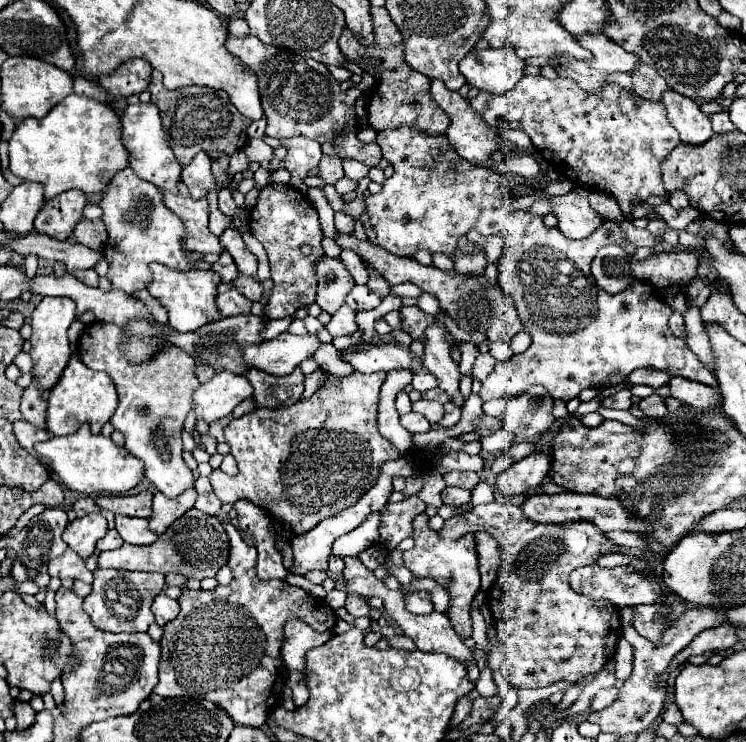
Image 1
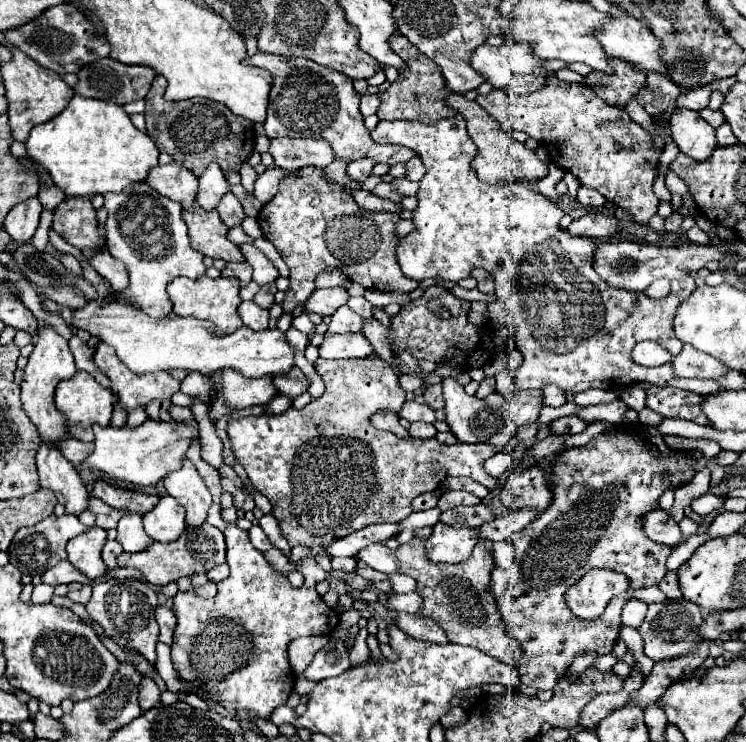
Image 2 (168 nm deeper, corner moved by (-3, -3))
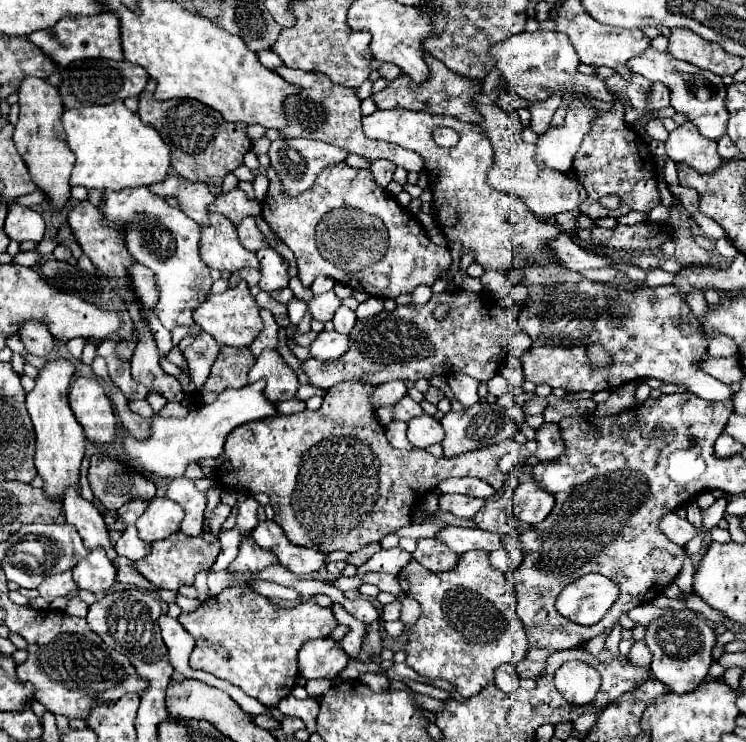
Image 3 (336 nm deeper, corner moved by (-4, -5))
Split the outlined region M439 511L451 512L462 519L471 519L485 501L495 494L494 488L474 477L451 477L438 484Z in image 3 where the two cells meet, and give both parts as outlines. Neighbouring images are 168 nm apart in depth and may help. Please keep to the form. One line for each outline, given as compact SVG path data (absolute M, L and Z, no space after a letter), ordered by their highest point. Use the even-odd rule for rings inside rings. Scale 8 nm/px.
M451 477L443 480L438 484L436 492L439 494L462 494L465 496L473 496L486 501L491 499L495 494L494 488L474 477Z
M439 494L439 497L439 511L451 512L462 519L471 519L485 504L481 498L462 494Z

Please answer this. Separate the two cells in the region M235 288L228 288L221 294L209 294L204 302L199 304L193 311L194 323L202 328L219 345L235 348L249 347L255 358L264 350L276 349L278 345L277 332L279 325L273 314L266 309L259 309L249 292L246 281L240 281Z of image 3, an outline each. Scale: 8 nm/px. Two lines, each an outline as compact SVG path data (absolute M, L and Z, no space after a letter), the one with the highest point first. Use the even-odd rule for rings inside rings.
M240 281L235 288L228 288L221 294L209 294L204 302L193 311L194 323L202 328L219 345L235 348L250 347L257 334L262 330L263 322L260 318L259 306L249 292L246 281Z
M259 309L259 313L263 327L249 347L255 358L258 358L262 351L267 349L274 350L278 345L277 332L279 331L279 325L276 324L273 314L266 309Z

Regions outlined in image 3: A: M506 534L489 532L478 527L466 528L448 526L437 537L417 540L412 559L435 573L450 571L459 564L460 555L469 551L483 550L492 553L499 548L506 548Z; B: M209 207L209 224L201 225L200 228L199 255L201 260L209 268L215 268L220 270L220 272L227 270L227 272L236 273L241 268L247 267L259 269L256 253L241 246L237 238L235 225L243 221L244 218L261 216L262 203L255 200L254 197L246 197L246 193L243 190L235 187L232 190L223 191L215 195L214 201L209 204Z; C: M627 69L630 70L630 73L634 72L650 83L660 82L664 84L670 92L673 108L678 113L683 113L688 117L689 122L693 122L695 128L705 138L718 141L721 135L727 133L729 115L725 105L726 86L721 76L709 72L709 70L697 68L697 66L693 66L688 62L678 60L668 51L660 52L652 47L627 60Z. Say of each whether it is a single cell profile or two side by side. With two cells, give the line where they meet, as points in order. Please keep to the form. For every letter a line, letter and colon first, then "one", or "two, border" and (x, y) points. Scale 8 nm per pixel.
A: two, border (437, 536), (448, 547), (459, 555)
B: two, border (210, 211), (220, 213), (235, 224)
C: one

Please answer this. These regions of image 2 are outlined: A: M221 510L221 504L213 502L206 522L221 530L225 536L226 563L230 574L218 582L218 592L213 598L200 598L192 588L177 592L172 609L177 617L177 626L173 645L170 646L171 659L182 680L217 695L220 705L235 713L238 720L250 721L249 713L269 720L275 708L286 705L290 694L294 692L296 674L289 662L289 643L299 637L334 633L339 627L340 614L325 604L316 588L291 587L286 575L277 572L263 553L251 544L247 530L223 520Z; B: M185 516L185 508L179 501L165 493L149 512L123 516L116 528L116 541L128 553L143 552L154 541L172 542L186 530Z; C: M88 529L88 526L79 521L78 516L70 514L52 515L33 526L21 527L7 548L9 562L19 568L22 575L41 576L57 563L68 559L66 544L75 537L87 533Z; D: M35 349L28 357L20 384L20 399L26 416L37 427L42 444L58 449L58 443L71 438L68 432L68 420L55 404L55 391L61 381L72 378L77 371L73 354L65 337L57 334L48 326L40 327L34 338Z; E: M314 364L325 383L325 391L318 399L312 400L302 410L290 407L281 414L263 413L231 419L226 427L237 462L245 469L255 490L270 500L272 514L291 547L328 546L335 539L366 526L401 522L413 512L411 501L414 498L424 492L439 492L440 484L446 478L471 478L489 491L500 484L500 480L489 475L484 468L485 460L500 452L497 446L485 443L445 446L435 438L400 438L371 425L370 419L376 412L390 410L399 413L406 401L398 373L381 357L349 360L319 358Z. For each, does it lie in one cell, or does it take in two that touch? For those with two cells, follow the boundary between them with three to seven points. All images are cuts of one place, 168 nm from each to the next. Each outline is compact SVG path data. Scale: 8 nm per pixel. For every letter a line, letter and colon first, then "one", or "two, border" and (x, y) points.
A: one
B: two, border (142, 515), (141, 520), (144, 532), (153, 541)
C: one
D: one
E: one

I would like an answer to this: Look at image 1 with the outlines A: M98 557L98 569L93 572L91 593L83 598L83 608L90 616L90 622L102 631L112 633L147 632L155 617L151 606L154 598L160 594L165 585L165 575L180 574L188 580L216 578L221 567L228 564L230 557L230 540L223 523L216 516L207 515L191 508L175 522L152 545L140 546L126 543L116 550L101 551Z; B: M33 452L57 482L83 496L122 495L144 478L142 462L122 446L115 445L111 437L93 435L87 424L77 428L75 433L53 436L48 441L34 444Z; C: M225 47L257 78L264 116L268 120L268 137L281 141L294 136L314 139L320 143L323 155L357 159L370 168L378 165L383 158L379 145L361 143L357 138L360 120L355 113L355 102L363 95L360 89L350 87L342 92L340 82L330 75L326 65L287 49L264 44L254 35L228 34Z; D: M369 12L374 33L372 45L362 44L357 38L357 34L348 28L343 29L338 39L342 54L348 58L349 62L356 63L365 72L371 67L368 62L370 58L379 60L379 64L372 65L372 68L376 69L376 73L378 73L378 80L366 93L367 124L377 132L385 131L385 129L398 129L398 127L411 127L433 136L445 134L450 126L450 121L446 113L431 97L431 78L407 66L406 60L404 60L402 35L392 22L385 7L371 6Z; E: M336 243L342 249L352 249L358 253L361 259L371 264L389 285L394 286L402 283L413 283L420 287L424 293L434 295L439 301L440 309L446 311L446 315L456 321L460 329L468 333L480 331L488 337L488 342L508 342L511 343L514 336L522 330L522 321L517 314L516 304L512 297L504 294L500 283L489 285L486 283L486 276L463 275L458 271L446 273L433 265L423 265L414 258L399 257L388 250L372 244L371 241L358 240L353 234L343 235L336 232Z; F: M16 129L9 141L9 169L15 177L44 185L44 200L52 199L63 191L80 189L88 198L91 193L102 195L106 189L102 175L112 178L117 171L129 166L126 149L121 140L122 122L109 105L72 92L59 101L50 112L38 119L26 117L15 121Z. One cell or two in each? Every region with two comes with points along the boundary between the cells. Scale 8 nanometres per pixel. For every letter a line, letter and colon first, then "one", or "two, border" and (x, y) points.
A: two, border (99, 568), (158, 571), (164, 575)
B: one
C: one
D: one
E: one
F: one

